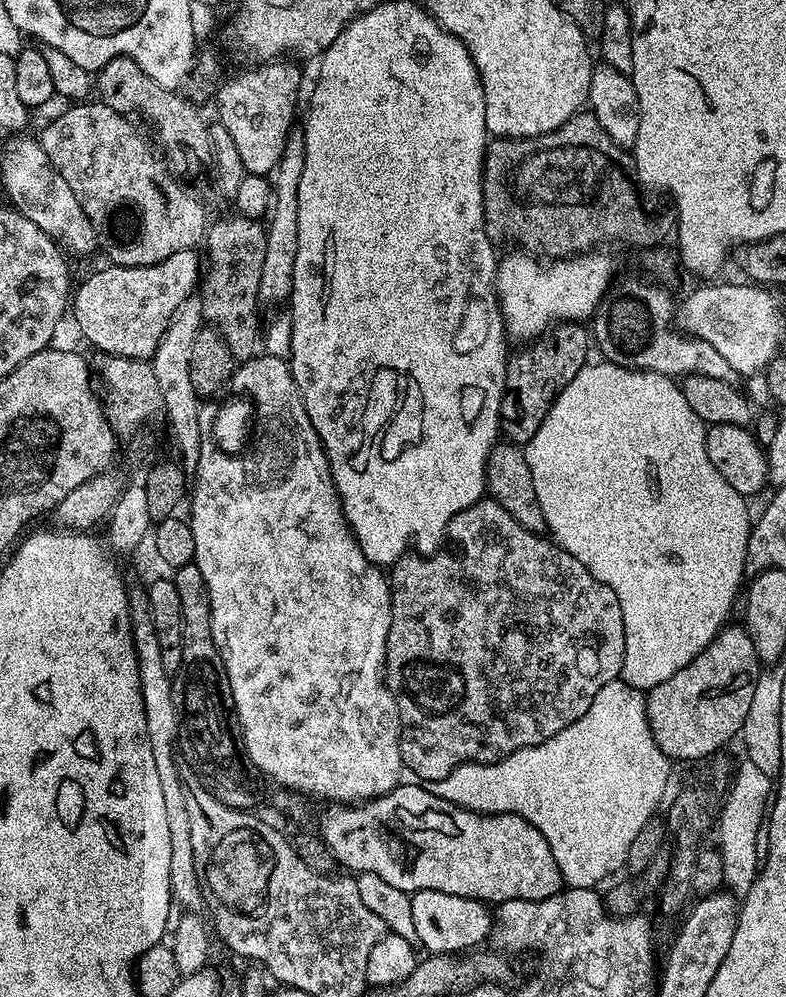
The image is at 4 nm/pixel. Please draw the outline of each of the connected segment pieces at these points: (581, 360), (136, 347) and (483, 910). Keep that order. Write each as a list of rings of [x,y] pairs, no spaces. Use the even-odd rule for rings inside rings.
[[[557,322],[535,340],[525,343],[521,352],[508,357],[504,397],[500,407],[500,430],[505,441],[527,446],[538,434],[538,426],[554,406],[558,394],[589,363],[590,332],[580,322]]]
[[[193,249],[171,254],[164,261],[141,268],[122,268],[107,266],[101,272],[88,276],[75,289],[70,300],[70,316],[76,319],[80,332],[100,351],[110,356],[125,356],[135,360],[151,361],[159,342],[166,334],[167,326],[173,314],[184,302],[197,291],[202,280],[202,260],[196,257]]]
[[[422,890],[411,893],[412,917],[414,918],[414,930],[416,940],[421,949],[432,954],[464,954],[469,950],[476,950],[481,947],[483,940],[487,941],[492,935],[493,913],[489,905],[483,900],[471,900],[470,898],[458,898],[458,894],[442,894],[438,890]]]

